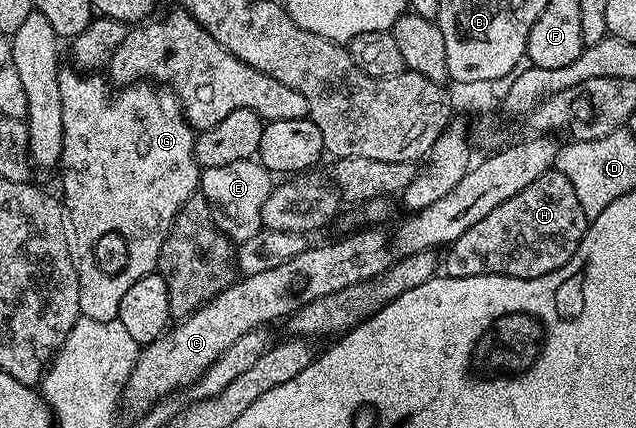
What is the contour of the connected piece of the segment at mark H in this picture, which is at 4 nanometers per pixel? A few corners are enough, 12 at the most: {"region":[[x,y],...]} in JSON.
{"region":[[554,169],[446,248],[446,278],[545,277],[589,220]]}

